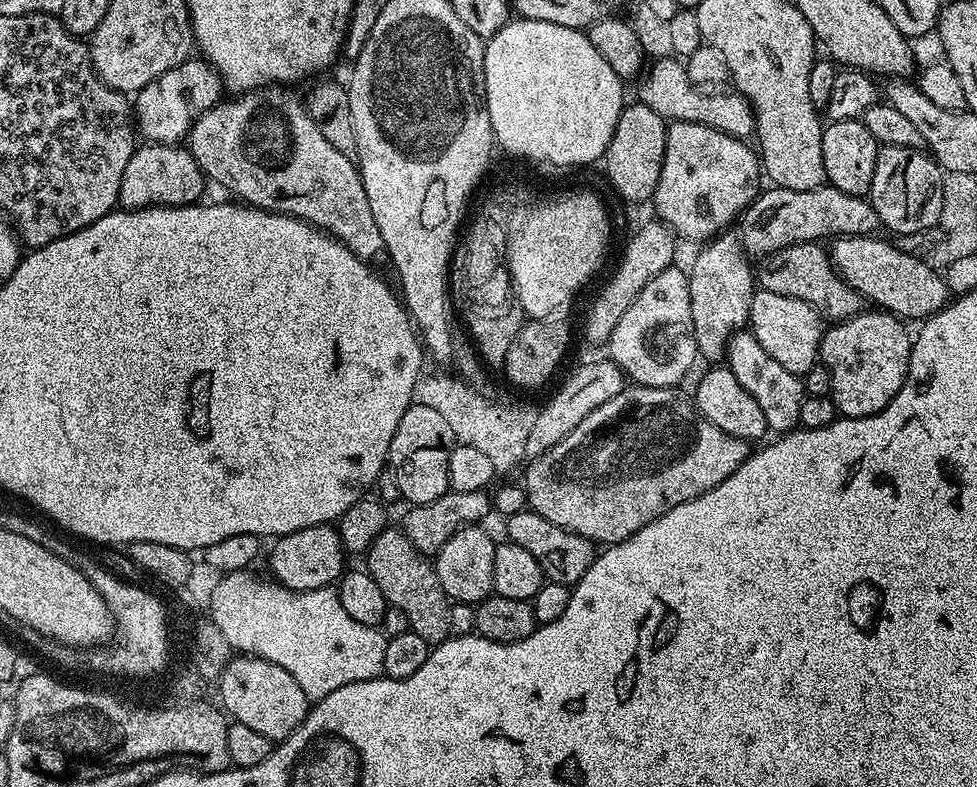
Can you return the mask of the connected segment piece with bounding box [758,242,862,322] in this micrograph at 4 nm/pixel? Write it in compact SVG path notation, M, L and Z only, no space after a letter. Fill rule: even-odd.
M819 243L791 244L772 253L758 268L758 284L765 292L802 298L828 322L839 322L856 316L862 310L862 298L832 267L832 258Z

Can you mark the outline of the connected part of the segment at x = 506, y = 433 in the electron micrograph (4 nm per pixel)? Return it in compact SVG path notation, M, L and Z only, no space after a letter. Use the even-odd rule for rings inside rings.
M428 372L423 373L414 384L412 395L413 404L428 406L447 419L453 439L457 443L481 451L490 457L496 470L504 474L504 471L512 469L520 460L525 459L526 441L531 427L534 426L539 407L526 402L512 406L501 402L478 395L457 377L438 376Z

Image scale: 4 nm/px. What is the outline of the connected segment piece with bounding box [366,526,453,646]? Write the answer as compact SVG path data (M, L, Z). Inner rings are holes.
M389 526L382 534L378 534L378 538L374 538L374 542L368 548L366 559L368 559L366 570L374 578L374 582L378 582L378 590L382 590L384 597L394 602L395 607L404 611L411 632L418 634L418 638L426 638L429 646L440 644L453 635L450 626L450 601L442 590L442 582L438 582L436 565L407 540L399 527Z

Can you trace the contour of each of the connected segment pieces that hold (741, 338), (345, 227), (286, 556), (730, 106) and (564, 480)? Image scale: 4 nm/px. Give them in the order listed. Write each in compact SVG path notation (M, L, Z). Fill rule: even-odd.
M751 330L735 332L728 343L726 366L738 378L738 383L746 389L746 394L758 402L762 414L766 414L769 429L776 434L793 431L800 423L800 411L805 398L804 381L799 376L790 374L786 366L781 366L766 350L762 350L762 342L754 338Z
M269 86L267 88L255 88L249 92L242 92L233 95L231 98L221 99L210 110L206 110L194 122L194 126L188 131L186 137L186 147L192 156L198 162L198 166L203 170L205 177L209 181L212 180L216 184L221 184L228 192L233 192L237 201L243 202L253 208L265 208L268 212L279 212L281 216L296 216L306 223L314 225L341 240L347 248L350 249L358 259L364 261L365 264L376 270L384 270L380 268L388 268L390 261L388 251L386 250L386 242L382 239L382 234L378 231L378 222L374 222L374 214L370 211L370 198L366 198L366 190L364 183L360 177L360 170L357 161L351 156L342 154L342 150L338 150L335 146L330 146L330 142L326 142L326 138L322 138L322 130L318 130L318 126L314 122L314 118L310 118L305 101L300 100L284 86Z
M332 524L310 526L306 530L294 530L275 541L268 556L271 579L295 592L309 592L335 585L346 571L346 553L340 541L339 531Z
M679 59L660 60L652 69L643 73L644 81L640 84L639 103L650 106L665 121L685 120L698 122L711 128L717 128L733 138L748 138L753 135L756 118L752 113L752 105L746 97L735 90L701 90L690 82L687 67ZM649 71L649 72L648 72ZM648 72L648 73L647 73Z
M626 386L610 402L602 402L562 442L535 457L524 472L522 487L531 511L542 514L546 522L562 526L562 530L582 534L600 546L617 544L633 536L642 526L662 518L674 506L690 502L726 482L750 455L749 441L734 438L726 430L718 430L696 408L691 399L679 396L676 388Z

